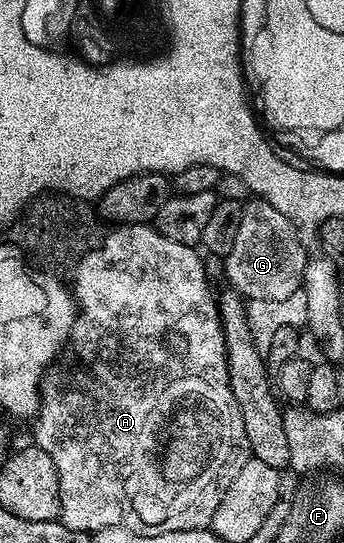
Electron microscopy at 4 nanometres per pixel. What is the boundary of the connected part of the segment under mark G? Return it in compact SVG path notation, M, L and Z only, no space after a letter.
M263 199L243 202L242 223L230 255L223 258L224 273L233 290L248 301L254 299L287 299L301 292L304 268L310 253L304 249L299 233L287 213L278 211Z

